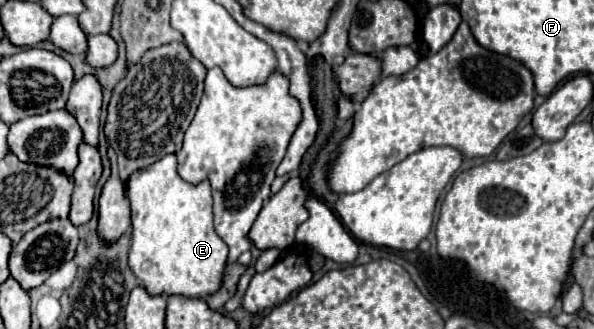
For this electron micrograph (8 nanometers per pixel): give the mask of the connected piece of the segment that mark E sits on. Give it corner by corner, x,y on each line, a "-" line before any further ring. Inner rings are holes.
168,154
152,166
134,172
126,182
132,210
132,240
128,266
152,296
182,294
204,298
220,288
228,246
214,232
213,198
208,180
188,184
176,172
176,156

